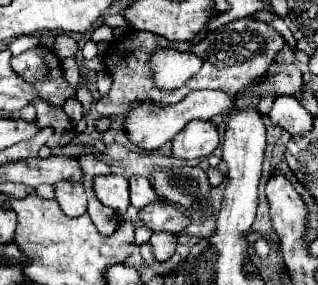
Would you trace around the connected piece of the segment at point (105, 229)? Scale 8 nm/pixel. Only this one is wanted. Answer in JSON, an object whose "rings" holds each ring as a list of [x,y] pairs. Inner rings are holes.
{"rings":[[[90,188],[90,194],[88,194],[88,214],[90,214],[96,230],[104,236],[114,234],[120,226],[120,216],[114,210],[102,206],[102,202],[98,202],[98,198],[94,198],[92,188]]]}

